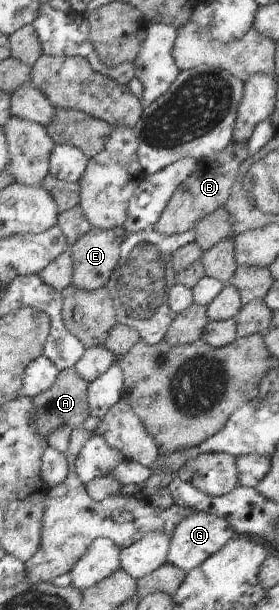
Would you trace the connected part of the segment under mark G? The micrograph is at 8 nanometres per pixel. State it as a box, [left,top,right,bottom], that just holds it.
[168,511,235,573]

